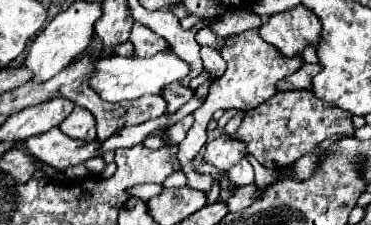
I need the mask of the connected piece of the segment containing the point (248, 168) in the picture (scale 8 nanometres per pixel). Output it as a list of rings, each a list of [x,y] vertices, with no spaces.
[[[243,158],[243,160],[239,162],[239,166],[237,166],[237,168],[229,170],[229,180],[231,180],[233,184],[237,184],[237,186],[253,184],[253,180],[255,180],[255,172],[253,172],[251,162],[249,162],[247,158]]]

